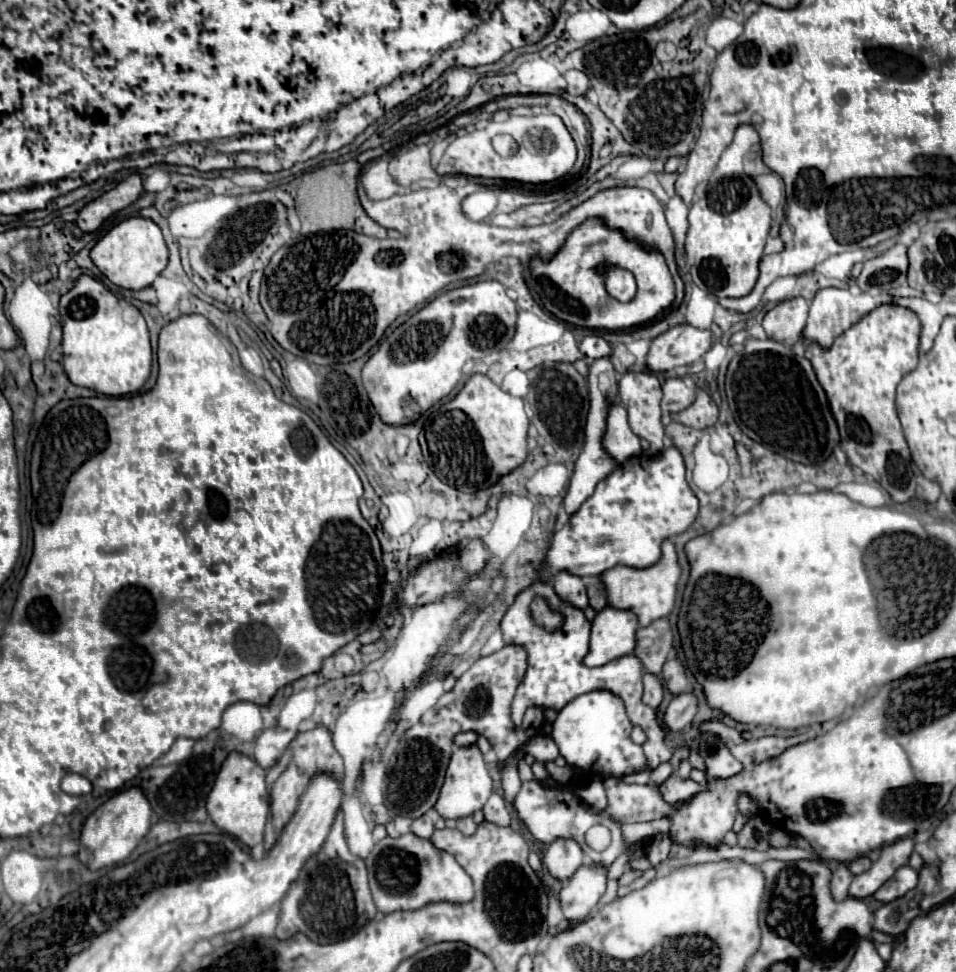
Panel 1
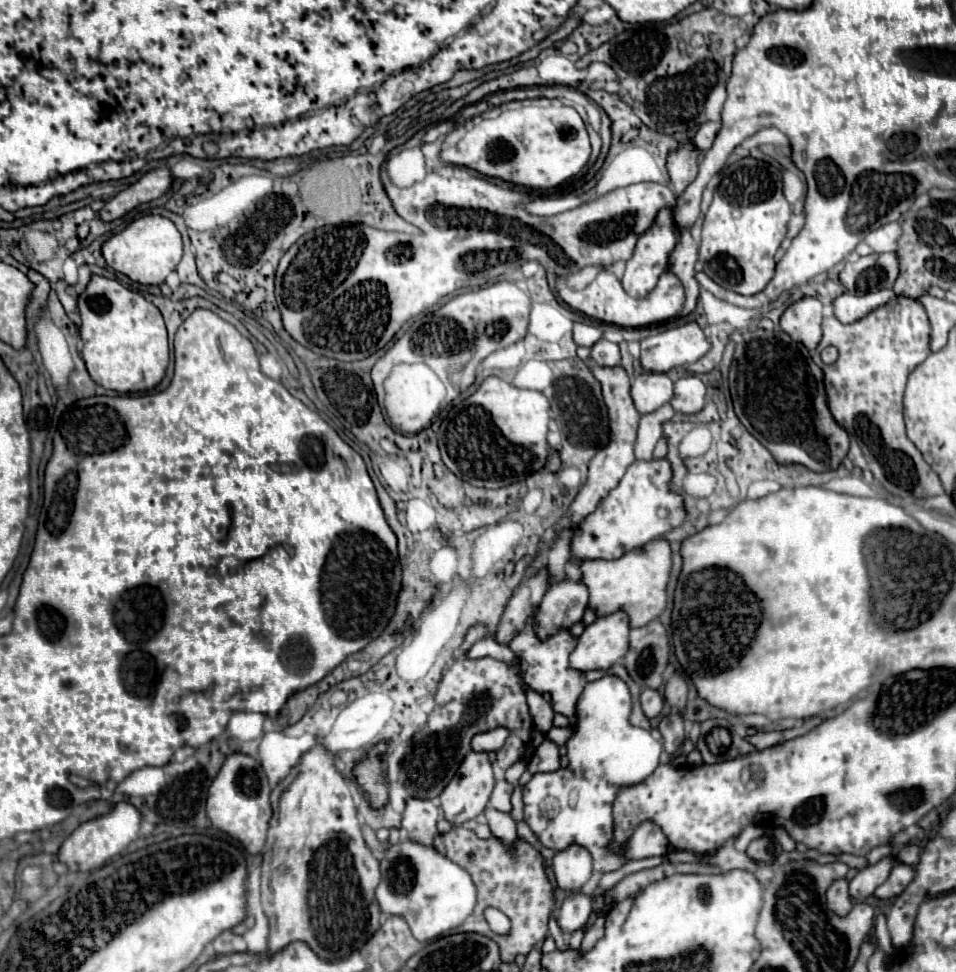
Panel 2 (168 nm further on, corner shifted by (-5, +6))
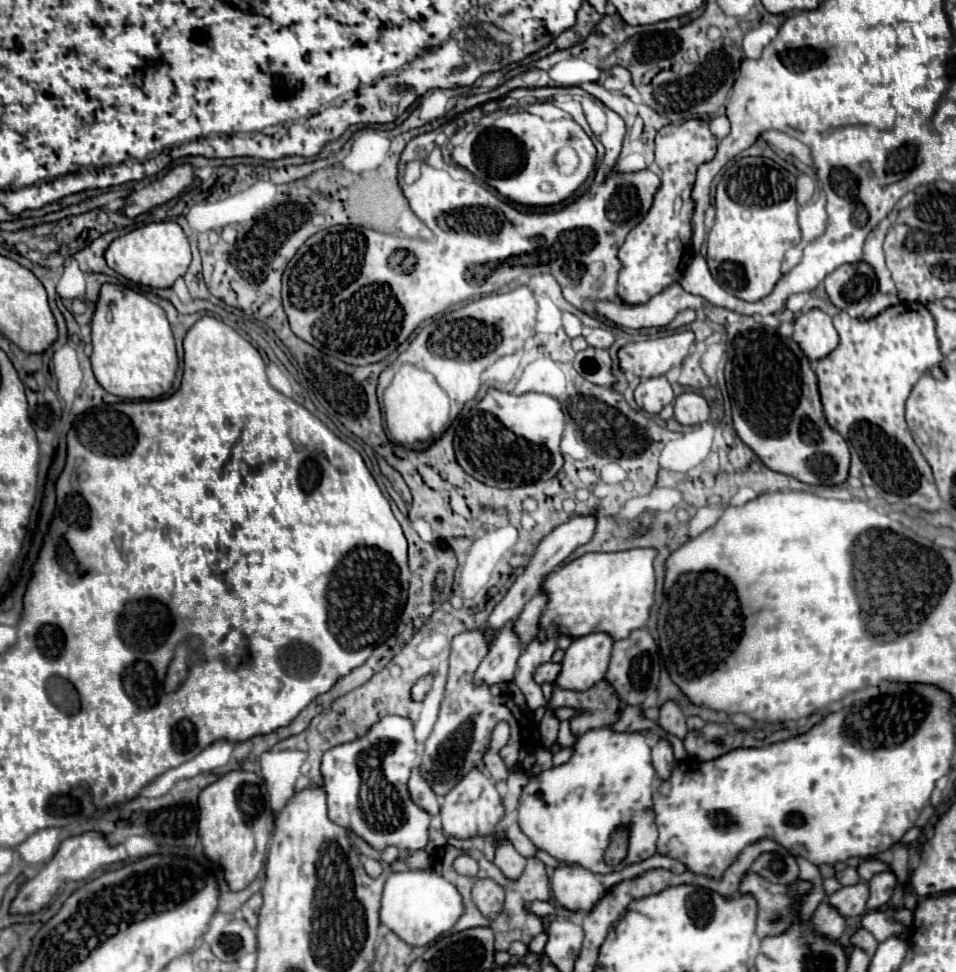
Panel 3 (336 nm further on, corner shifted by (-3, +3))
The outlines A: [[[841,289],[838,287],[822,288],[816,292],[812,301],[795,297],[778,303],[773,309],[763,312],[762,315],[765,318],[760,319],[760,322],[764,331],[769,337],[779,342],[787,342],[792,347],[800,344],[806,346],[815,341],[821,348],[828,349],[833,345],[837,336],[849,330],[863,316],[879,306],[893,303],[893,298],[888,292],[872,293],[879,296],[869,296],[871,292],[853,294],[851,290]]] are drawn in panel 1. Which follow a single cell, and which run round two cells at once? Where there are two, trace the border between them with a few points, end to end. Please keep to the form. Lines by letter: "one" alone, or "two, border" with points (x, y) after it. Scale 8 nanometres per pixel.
A: two, border (810, 301), (802, 331), (803, 343)

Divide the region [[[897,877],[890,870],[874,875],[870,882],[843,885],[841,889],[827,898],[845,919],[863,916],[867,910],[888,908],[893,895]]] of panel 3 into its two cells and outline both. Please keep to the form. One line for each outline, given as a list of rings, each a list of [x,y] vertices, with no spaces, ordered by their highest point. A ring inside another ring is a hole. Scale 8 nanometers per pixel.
[[[890,870],[874,875],[870,882],[867,882],[869,897],[866,902],[867,910],[876,910],[888,908],[889,902],[893,895],[897,877]]]
[[[867,882],[843,885],[841,889],[827,898],[827,902],[834,907],[845,919],[853,919],[867,913],[869,890]]]

